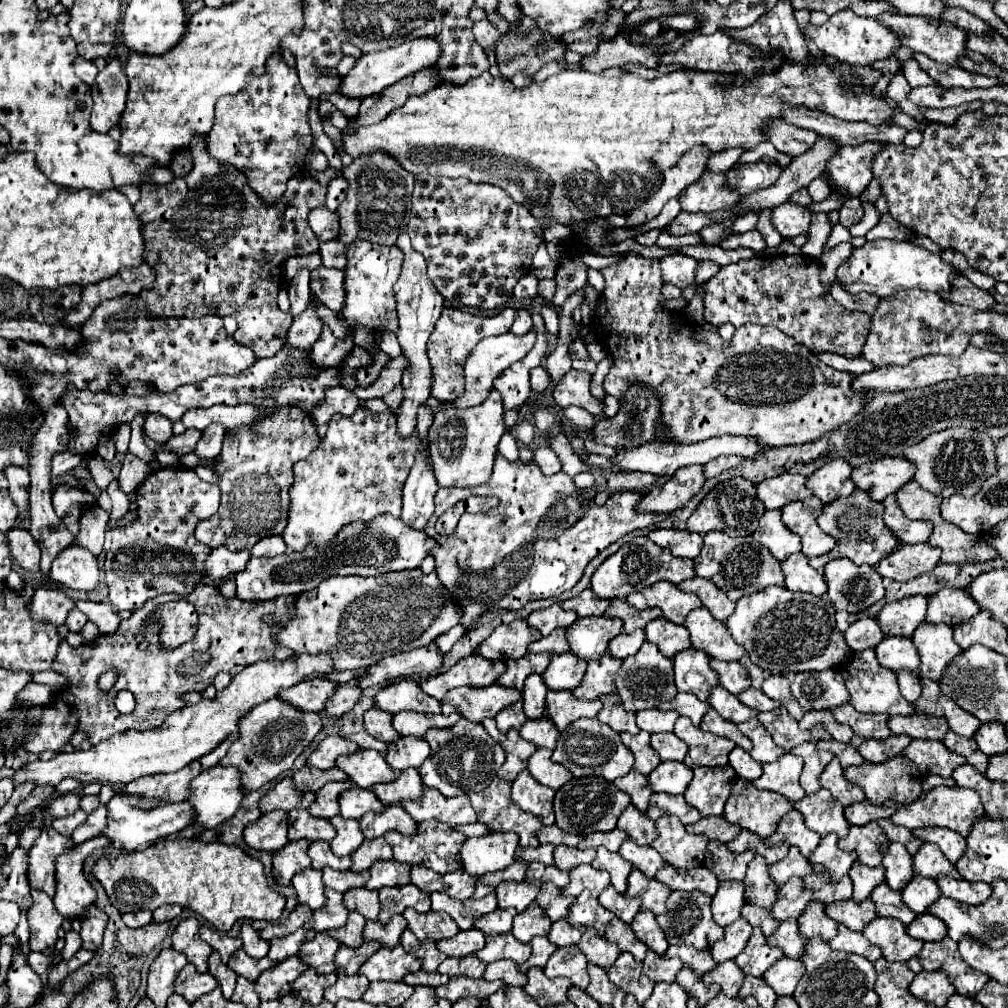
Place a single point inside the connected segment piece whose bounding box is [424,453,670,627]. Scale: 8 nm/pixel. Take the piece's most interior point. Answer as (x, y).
(536, 544)

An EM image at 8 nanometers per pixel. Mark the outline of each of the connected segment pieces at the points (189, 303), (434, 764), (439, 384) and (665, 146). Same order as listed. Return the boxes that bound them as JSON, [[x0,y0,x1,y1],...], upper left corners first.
[[134,135,326,357],[418,719,504,797],[428,307,516,399],[336,63,892,225]]

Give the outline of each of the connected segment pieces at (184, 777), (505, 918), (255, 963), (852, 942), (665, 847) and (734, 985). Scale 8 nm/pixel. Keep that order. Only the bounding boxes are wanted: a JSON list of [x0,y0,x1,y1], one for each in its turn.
[[122,735,238,807],[474,909,516,935],[228,949,276,983],[830,927,882,963],[650,815,708,867],[702,961,744,997]]

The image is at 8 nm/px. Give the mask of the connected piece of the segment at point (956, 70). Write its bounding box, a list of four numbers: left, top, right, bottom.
[914,55,1000,89]

